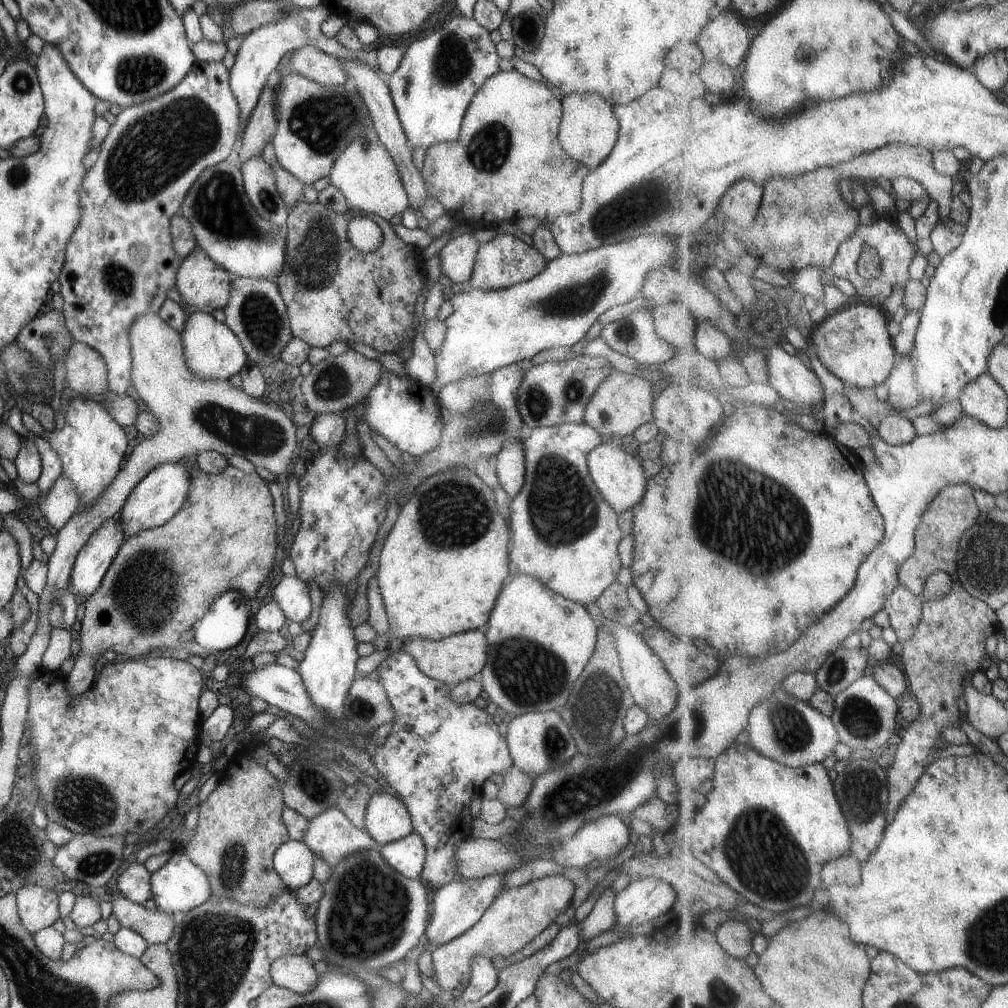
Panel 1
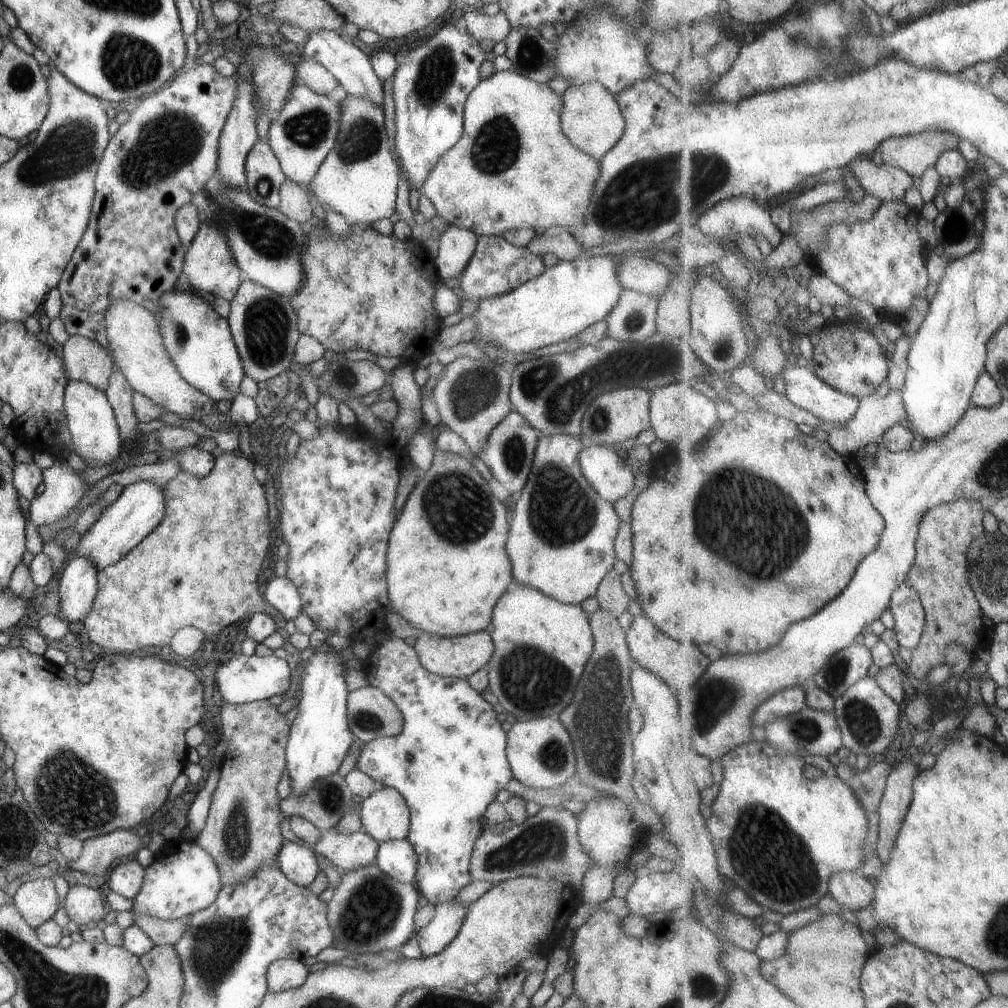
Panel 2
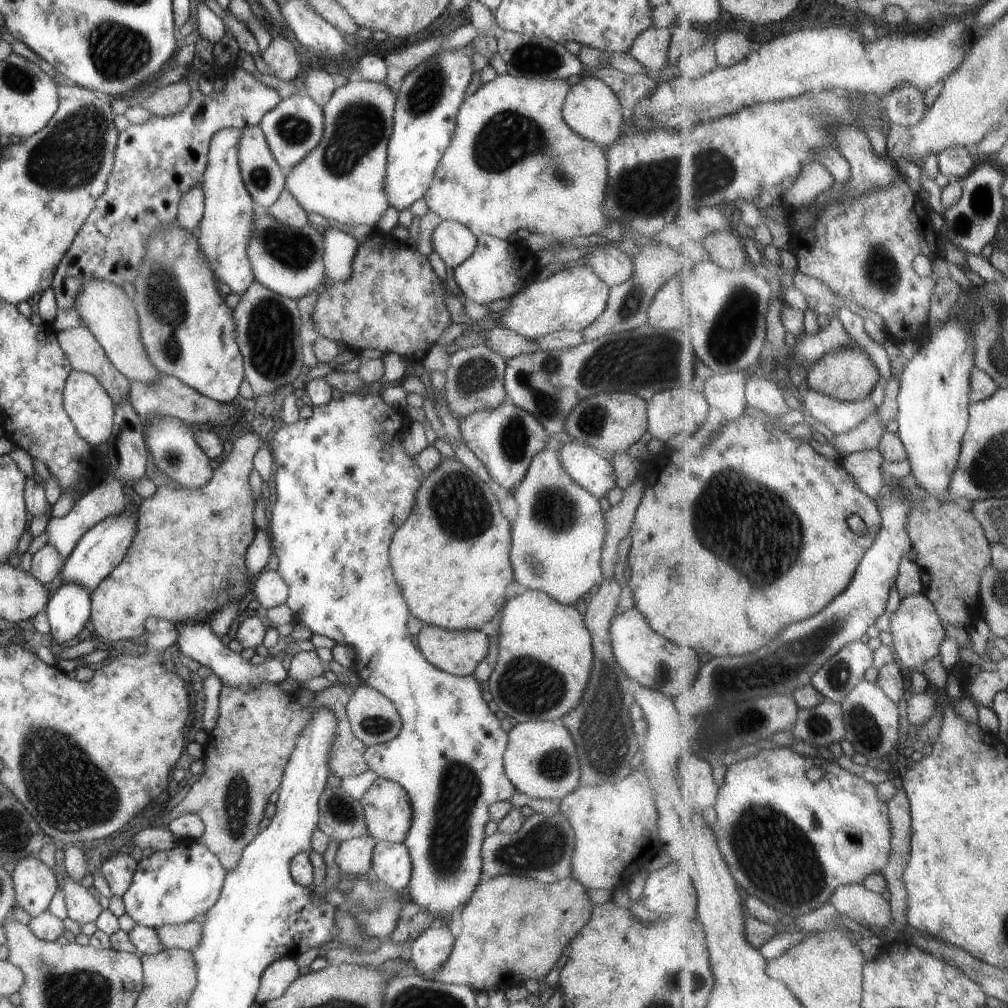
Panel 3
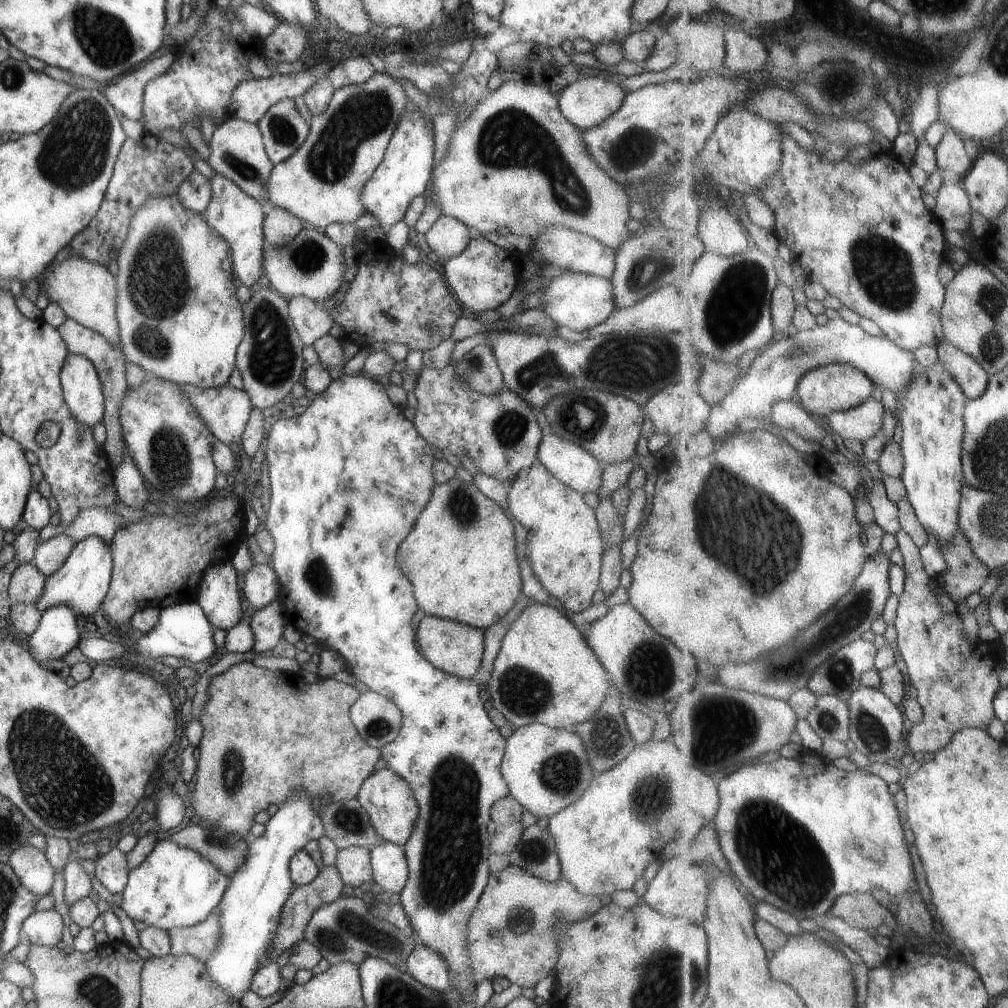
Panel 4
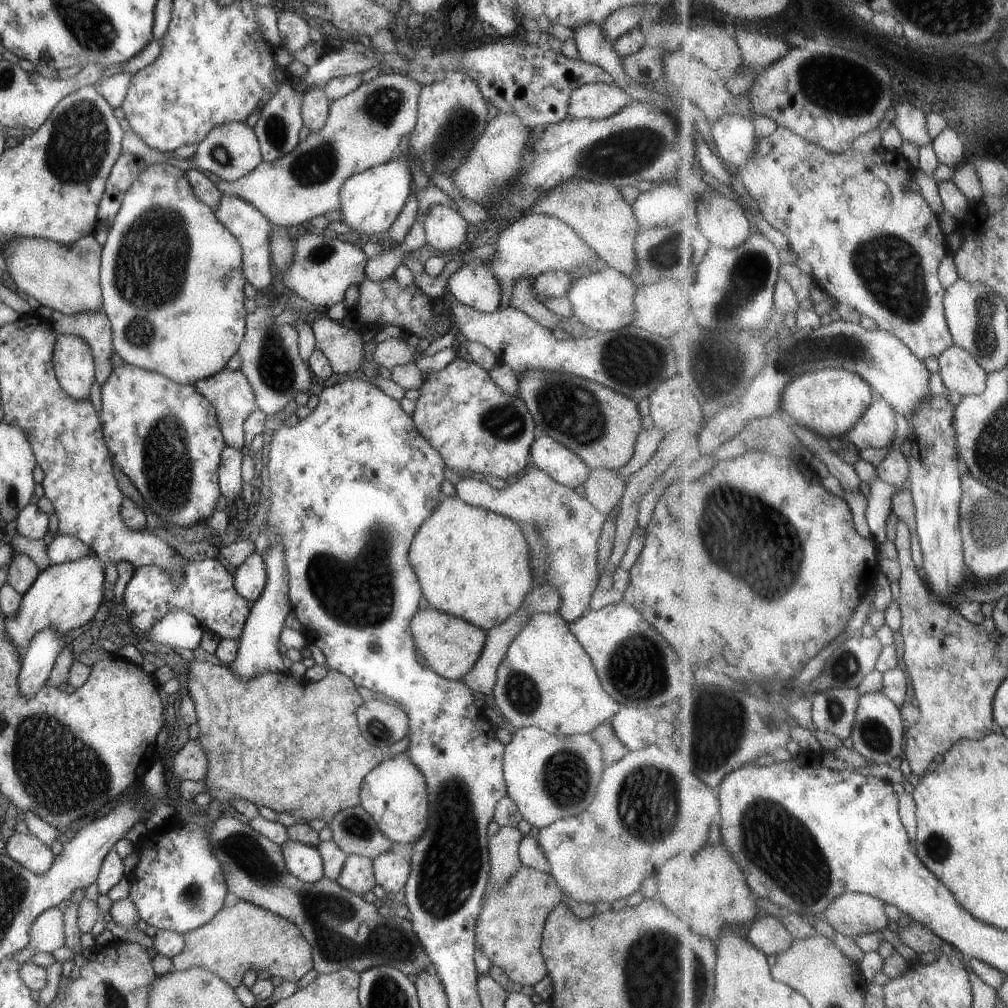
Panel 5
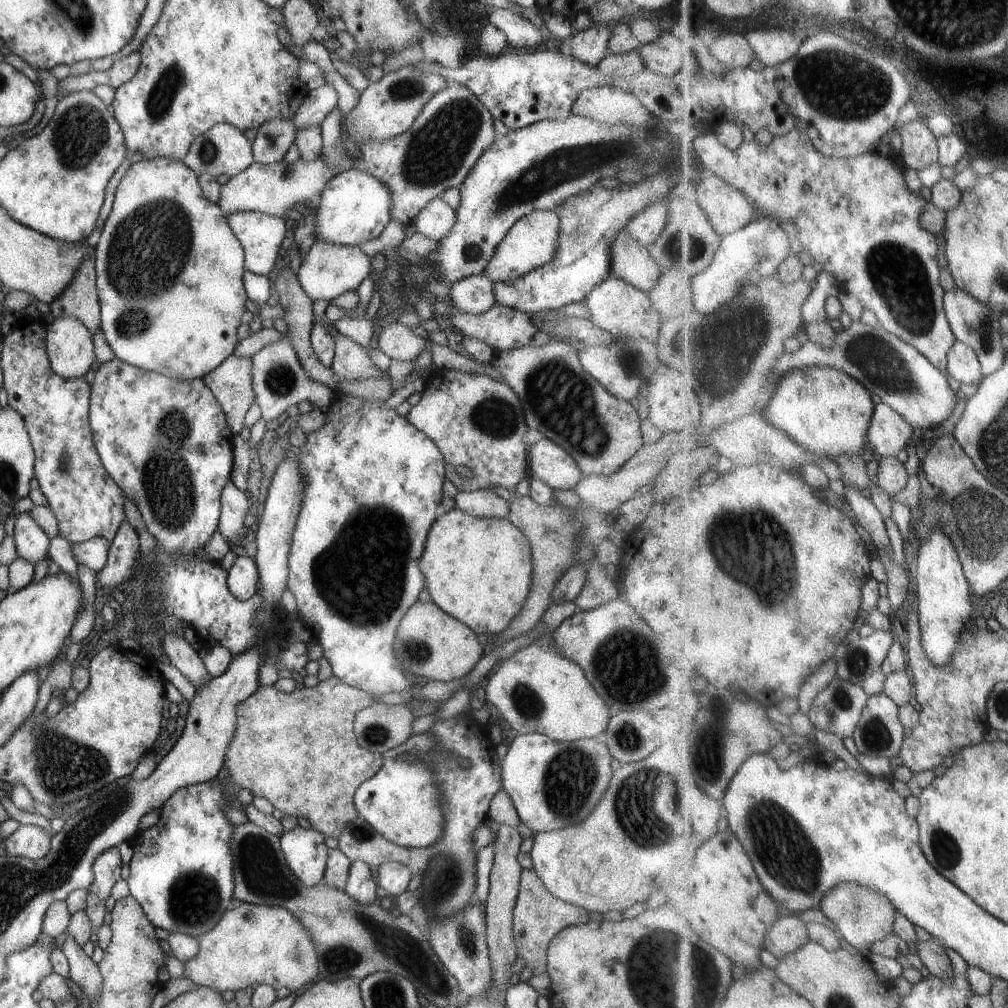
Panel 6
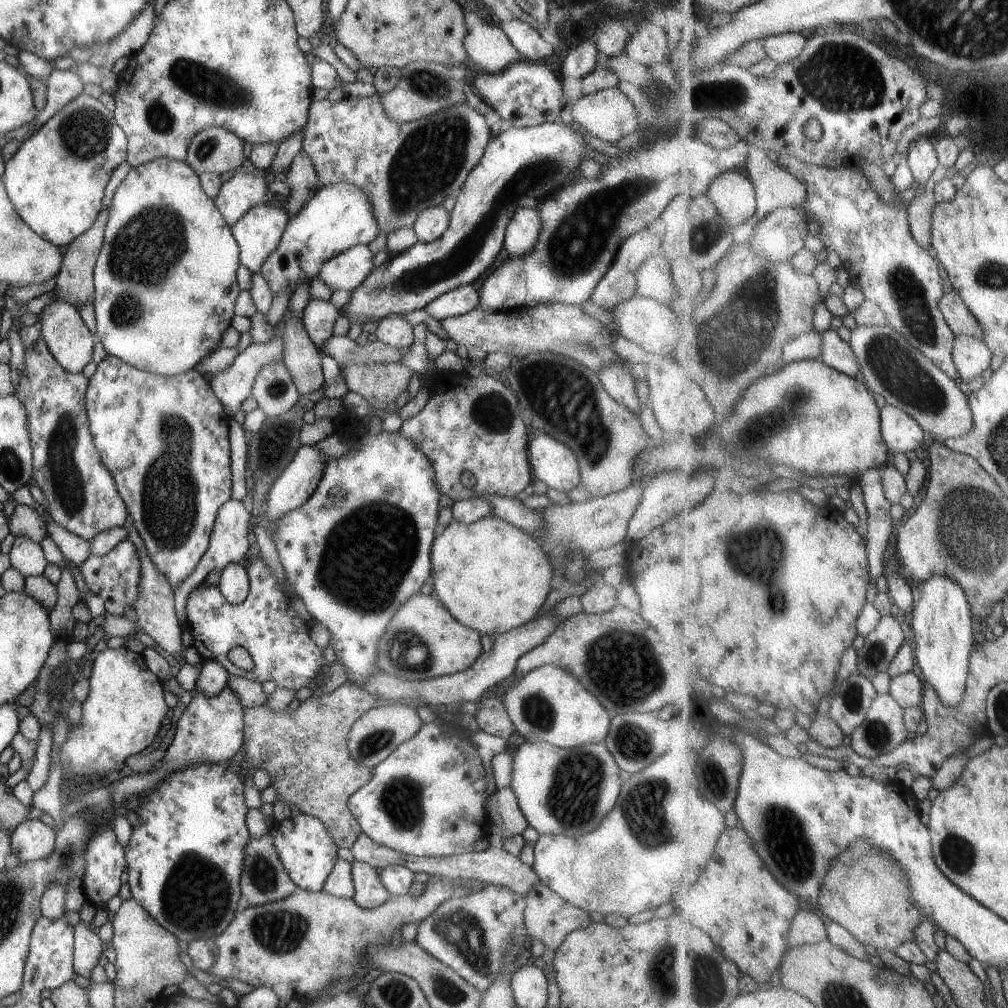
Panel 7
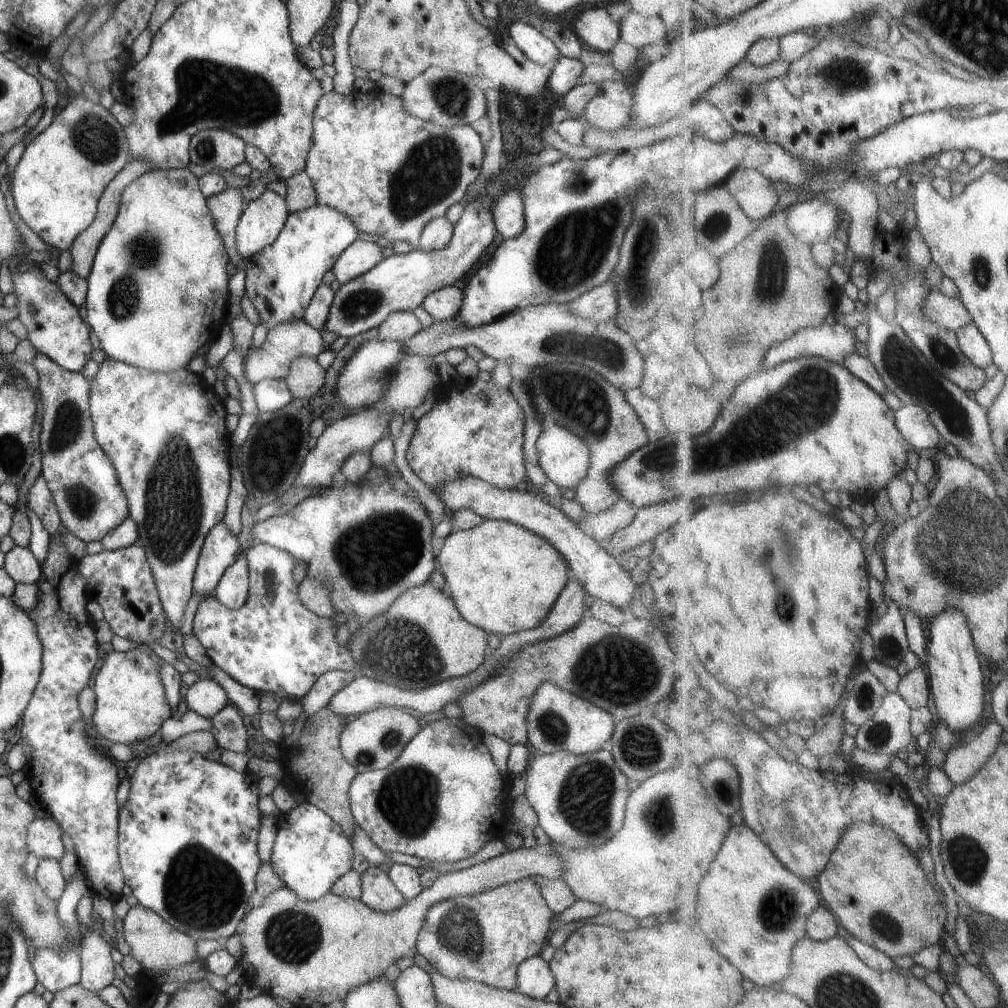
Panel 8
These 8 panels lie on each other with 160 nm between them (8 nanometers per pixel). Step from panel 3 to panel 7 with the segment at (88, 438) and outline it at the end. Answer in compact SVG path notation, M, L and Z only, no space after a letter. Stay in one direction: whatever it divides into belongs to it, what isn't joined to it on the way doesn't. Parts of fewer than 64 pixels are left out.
M55 299L43 306L36 318L40 322L39 338L43 339L53 358L66 371L79 372L87 362L91 361L91 350L93 350L93 344L98 341L98 336L88 329L75 306L67 301Z

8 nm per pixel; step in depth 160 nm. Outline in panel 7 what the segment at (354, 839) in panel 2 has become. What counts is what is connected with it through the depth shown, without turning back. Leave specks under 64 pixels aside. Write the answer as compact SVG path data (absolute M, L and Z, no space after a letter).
M355 860L351 866L354 886L352 899L359 908L372 909L389 900L391 895L372 866Z

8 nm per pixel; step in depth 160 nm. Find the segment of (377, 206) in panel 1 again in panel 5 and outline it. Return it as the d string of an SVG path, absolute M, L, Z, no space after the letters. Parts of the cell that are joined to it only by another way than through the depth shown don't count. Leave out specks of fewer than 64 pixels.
M395 72L375 75L371 80L359 83L355 90L328 104L325 124L319 130L309 133L293 150L272 161L262 160L251 172L237 177L234 181L217 180L214 182L217 190L222 196L234 196L247 201L275 227L287 228L304 224L324 212L338 211L338 190L343 180L373 165L389 161L396 155L401 137L413 130L418 94L422 86L414 79Z

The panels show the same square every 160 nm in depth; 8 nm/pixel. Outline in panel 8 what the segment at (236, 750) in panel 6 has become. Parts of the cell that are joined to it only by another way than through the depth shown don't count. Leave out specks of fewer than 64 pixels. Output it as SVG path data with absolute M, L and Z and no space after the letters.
M326 706L313 713L313 716L301 718L293 735L284 742L279 763L285 770L286 780L295 790L305 790L307 802L314 804L330 816L350 840L356 824L349 808L347 791L351 779L358 772L343 760L338 743L339 733L347 720L327 710Z

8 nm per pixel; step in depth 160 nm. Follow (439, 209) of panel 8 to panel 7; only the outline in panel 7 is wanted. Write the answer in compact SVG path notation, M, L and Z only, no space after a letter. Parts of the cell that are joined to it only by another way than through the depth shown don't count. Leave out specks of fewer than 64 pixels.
M377 93L366 97L343 96L337 102L313 101L302 134L300 150L313 163L319 186L343 182L359 187L368 197L378 230L387 235L397 229L412 228L423 209L441 205L446 196L457 193L492 137L483 116L466 103L454 104L433 115L400 124L386 116Z

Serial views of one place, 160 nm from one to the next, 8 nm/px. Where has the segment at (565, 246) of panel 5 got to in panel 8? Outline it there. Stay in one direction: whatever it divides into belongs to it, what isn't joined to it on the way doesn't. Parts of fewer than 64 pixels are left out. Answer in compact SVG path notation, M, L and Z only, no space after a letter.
M507 189L492 200L492 218L496 231L503 239L520 233L524 212L518 189Z

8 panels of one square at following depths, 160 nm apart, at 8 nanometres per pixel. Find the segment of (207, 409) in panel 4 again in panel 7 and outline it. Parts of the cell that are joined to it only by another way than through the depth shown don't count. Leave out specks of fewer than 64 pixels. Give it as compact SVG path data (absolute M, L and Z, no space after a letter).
M274 327L269 340L261 344L249 344L241 353L234 357L231 365L223 370L223 372L215 375L210 374L211 378L208 382L209 388L211 388L213 394L221 403L229 419L234 418L235 412L240 408L240 402L250 395L250 388L261 367L275 362L279 363L282 360L282 352L282 334L277 327Z

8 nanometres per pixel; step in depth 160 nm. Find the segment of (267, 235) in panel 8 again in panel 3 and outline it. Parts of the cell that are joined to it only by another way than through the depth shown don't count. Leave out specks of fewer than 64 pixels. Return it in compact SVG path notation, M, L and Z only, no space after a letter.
M225 127L217 130L211 138L207 166L199 184L203 192L203 213L194 231L197 246L205 254L213 278L218 284L227 286L230 293L238 295L253 281L245 246L253 230L253 210L256 208L240 176L237 160L239 136L241 128Z

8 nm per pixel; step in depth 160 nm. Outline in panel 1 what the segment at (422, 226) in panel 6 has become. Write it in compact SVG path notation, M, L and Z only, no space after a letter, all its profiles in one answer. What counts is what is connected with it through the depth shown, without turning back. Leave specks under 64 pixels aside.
M492 227L451 237L439 252L441 274L455 284L469 281L479 244L493 240L496 235L495 227Z

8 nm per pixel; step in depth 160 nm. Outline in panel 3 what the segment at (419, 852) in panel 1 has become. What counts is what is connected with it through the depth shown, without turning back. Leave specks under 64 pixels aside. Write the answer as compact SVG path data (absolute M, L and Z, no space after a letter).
M378 841L373 848L370 873L392 890L405 892L411 864L405 844Z

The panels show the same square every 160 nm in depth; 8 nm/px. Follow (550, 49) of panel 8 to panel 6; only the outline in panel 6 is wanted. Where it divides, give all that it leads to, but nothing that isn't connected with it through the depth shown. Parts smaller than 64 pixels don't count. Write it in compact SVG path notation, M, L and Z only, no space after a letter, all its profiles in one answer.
M489 8L487 22L501 30L508 47L517 49L541 48L543 38L538 30L525 17L521 17L507 8Z

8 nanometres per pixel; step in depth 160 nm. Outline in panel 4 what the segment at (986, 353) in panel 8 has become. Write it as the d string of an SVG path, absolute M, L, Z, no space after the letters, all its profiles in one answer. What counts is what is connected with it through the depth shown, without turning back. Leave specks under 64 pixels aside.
M944 342L937 348L937 360L962 388L968 399L978 399L989 386L989 374L977 361L960 348Z

